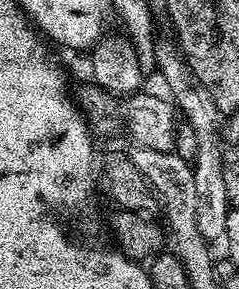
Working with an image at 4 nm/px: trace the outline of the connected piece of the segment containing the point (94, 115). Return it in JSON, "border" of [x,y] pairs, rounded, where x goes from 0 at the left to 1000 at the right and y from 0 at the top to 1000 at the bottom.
{"border":[[[360,287],[326,322],[314,322],[331,374],[360,419],[393,450],[406,446],[506,446],[527,433],[565,471],[577,474],[586,498],[611,516],[682,522],[686,529],[728,526],[741,505],[741,412],[749,391],[732,363],[703,332],[653,336],[640,322],[577,315],[523,332],[494,332],[456,322],[418,298]]]}

